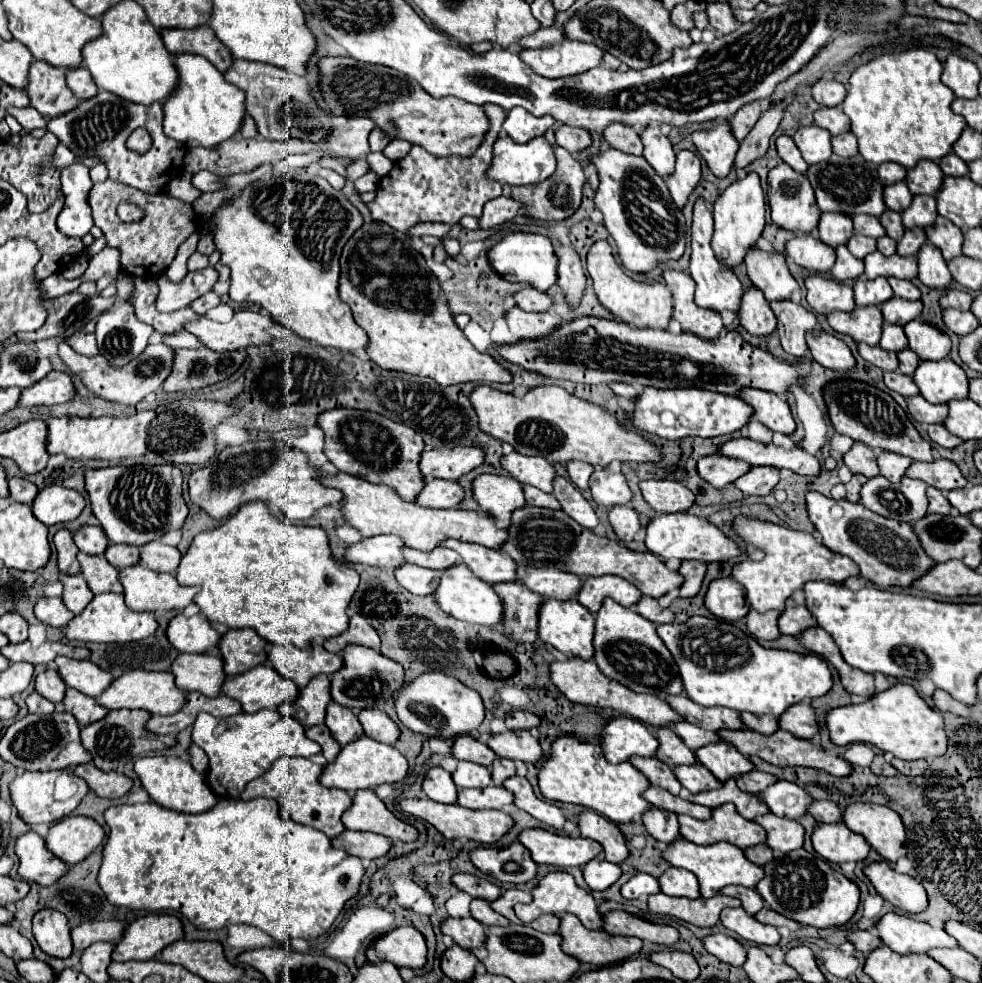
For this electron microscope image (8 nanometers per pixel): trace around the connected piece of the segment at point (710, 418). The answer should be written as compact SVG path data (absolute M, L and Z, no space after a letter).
M644 389L634 405L636 411L630 415L632 425L646 433L656 433L664 439L682 439L688 435L730 435L742 429L754 415L754 409L740 397L728 397L704 389Z

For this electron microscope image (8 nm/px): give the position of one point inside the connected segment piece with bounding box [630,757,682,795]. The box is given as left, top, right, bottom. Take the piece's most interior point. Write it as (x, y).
(658, 774)

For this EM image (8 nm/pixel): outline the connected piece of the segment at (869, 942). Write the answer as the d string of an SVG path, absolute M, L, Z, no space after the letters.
M852 931L848 933L848 941L862 953L870 953L880 947L880 941L872 931Z

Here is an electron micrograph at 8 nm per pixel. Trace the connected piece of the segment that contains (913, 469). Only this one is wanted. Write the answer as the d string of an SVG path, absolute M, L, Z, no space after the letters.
M936 459L932 463L918 463L918 461L914 461L908 467L906 477L920 479L920 481L924 481L930 487L940 489L942 493L966 487L966 479L962 477L960 469L952 461L946 461L946 459Z

